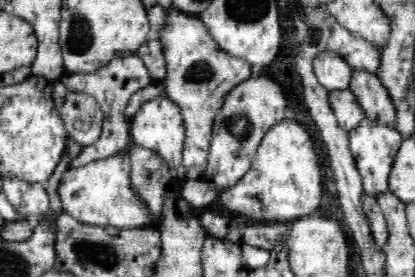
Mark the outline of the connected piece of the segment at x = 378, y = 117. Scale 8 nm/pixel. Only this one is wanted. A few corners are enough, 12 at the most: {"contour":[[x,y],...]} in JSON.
{"contour":[[353,69],[348,90],[366,117],[394,127],[396,109],[376,73]]}

